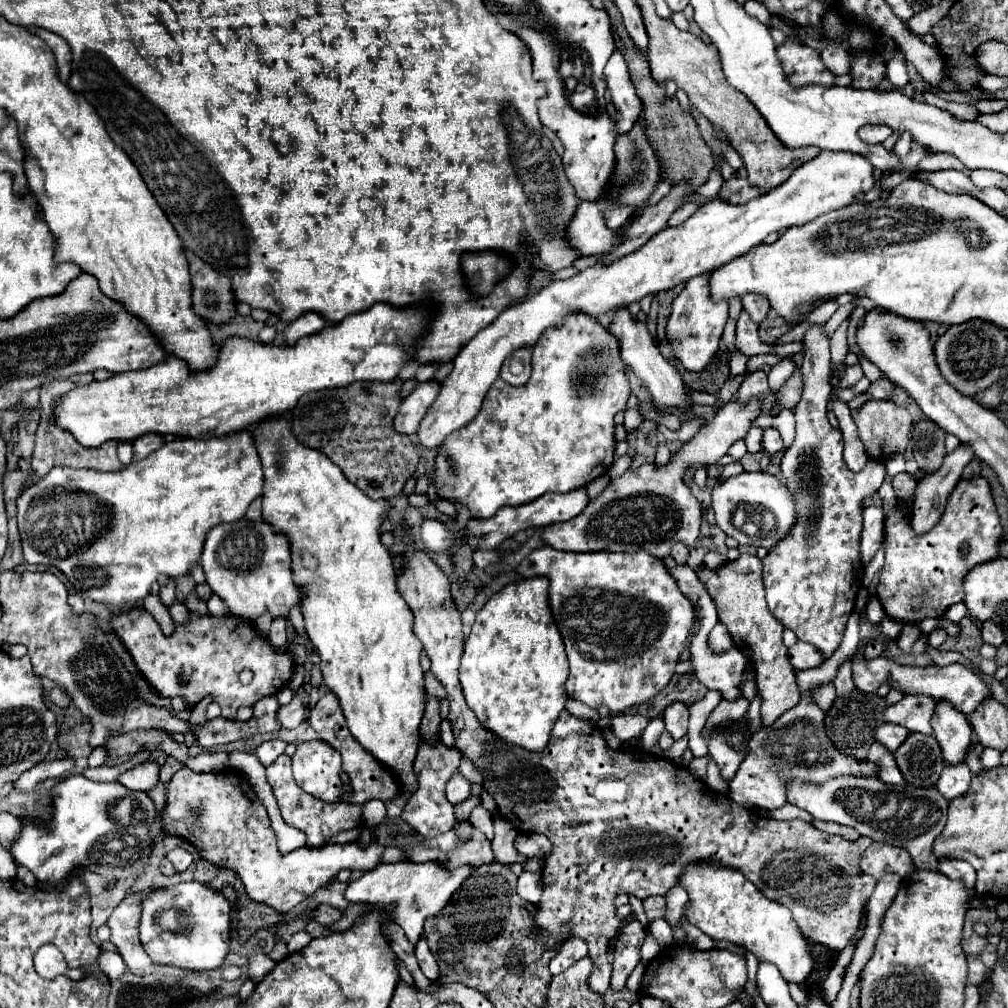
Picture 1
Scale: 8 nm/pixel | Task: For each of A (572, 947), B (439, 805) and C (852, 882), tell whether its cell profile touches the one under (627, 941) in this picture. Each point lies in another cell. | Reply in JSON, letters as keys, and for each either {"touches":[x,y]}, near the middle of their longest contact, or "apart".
{"A":"apart","B":"apart","C":{"touches":[616,934]}}

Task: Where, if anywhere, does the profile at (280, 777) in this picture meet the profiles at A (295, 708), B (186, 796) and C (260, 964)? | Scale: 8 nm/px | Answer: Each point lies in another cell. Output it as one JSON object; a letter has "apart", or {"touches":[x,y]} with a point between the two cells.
{"A":"apart","B":{"touches":[313,848]},"C":"apart"}

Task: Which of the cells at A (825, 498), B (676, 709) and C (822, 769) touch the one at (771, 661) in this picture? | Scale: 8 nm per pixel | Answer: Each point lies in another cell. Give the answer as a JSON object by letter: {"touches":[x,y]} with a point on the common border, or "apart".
{"A":{"touches":[766,600]},"B":"apart","C":{"touches":[792,706]}}

